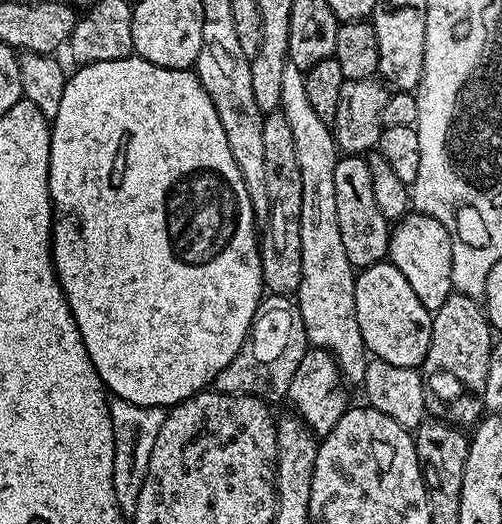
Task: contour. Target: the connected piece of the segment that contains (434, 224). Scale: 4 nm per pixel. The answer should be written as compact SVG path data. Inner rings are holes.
M408 212L391 229L391 264L405 275L409 287L413 287L417 299L432 311L440 309L453 292L453 247L451 233L437 219L424 213Z

